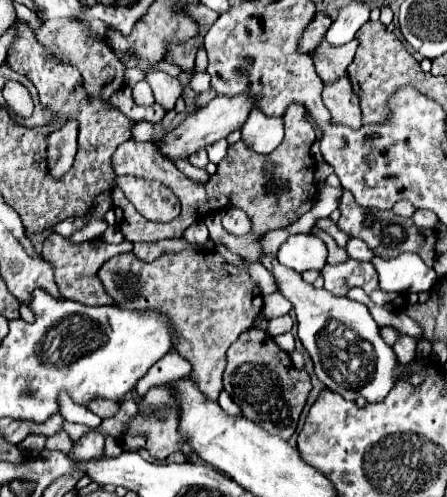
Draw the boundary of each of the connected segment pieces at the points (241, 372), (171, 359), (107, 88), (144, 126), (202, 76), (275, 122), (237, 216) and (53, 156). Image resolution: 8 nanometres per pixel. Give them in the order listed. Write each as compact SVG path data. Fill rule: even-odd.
M250 328L228 348L228 366L224 370L224 390L238 404L248 404L248 418L260 424L266 432L280 434L288 440L294 430L298 416L306 404L308 392L312 388L306 370L296 370L288 352L276 346L268 332Z
M168 352L166 356L162 356L148 372L146 376L136 384L136 392L140 396L144 396L152 386L162 386L170 380L176 380L176 378L184 378L184 376L190 376L192 372L192 364L188 360L184 360L178 352Z
M52 20L52 22L42 22L40 28L34 30L36 40L44 46L46 52L50 54L62 54L62 62L72 62L82 74L84 80L84 90L90 100L96 98L110 98L114 92L118 92L124 86L124 64L116 58L116 54L100 44L98 40L92 40L76 20Z
M136 122L132 126L132 138L134 140L140 140L140 142L146 142L146 140L152 140L152 124L150 122Z
M192 70L192 78L188 82L188 86L194 90L194 92L204 92L210 88L210 76L208 72L198 72L198 70Z
M254 108L240 128L242 142L254 152L268 154L284 140L284 120L272 118Z
M232 206L222 210L222 226L226 232L230 232L234 236L246 236L250 232L248 216L244 216L244 212L240 212L238 208L232 208Z
M68 120L62 128L52 130L46 136L46 160L52 178L62 178L72 168L76 156L78 128L80 126L76 124L76 120Z

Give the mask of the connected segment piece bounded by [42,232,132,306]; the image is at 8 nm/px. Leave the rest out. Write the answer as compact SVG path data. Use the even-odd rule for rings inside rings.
M54 232L42 244L42 258L48 264L52 264L54 282L64 298L76 300L88 306L102 306L102 304L108 304L108 294L104 292L104 288L100 288L100 280L96 272L100 270L100 264L104 264L104 260L110 260L112 256L118 256L120 252L130 252L130 250L132 250L132 244L128 240L120 244L106 244L102 240L88 240L82 244L74 244Z

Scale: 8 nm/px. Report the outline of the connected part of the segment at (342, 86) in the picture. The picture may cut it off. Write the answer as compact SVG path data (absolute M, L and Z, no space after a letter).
M346 76L344 80L336 80L336 84L324 86L322 100L332 114L332 124L346 124L350 128L362 126L358 96L352 92L350 80Z

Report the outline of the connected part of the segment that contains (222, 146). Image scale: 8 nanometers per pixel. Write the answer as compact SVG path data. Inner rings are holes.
M218 140L218 142L214 142L212 146L208 146L206 152L208 152L210 162L218 164L218 162L226 156L226 148L228 148L228 142L226 142L226 140Z

